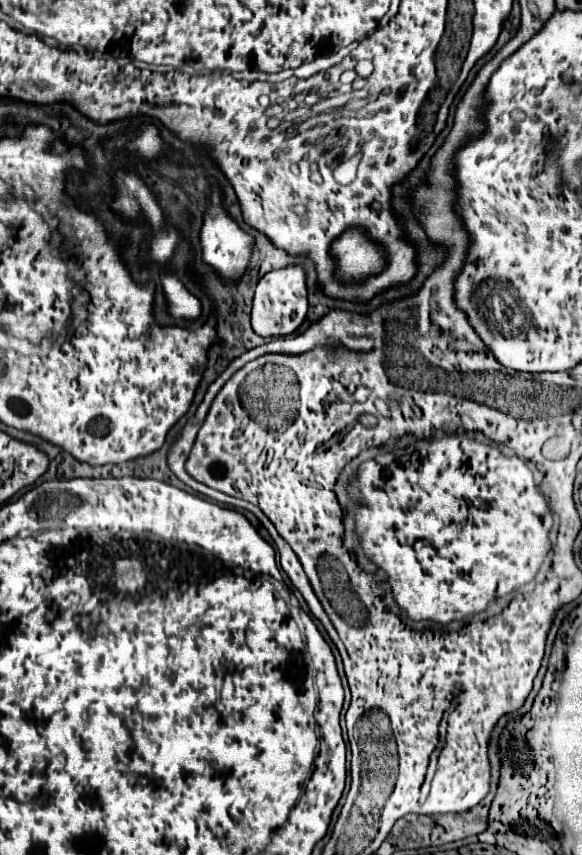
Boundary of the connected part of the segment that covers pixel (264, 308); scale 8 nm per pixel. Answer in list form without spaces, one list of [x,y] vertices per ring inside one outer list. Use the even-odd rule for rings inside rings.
[[[290,264],[268,272],[258,280],[252,308],[252,328],[262,338],[288,336],[306,318],[308,312],[308,290],[306,290],[306,270],[302,264]]]

